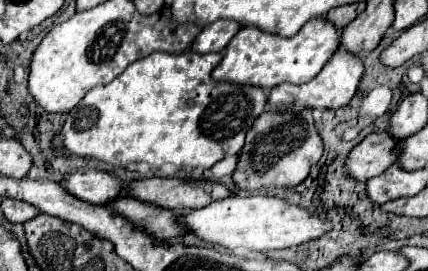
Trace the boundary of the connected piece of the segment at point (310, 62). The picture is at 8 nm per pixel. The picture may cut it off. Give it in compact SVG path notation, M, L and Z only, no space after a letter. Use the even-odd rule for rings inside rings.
M316 17L314 21L308 21L308 25L304 25L294 37L280 37L276 33L246 25L228 43L224 59L214 69L212 77L216 81L256 85L262 89L272 89L280 83L306 83L320 73L320 69L336 53L338 45L340 33L336 31L334 23L330 25L326 17Z

